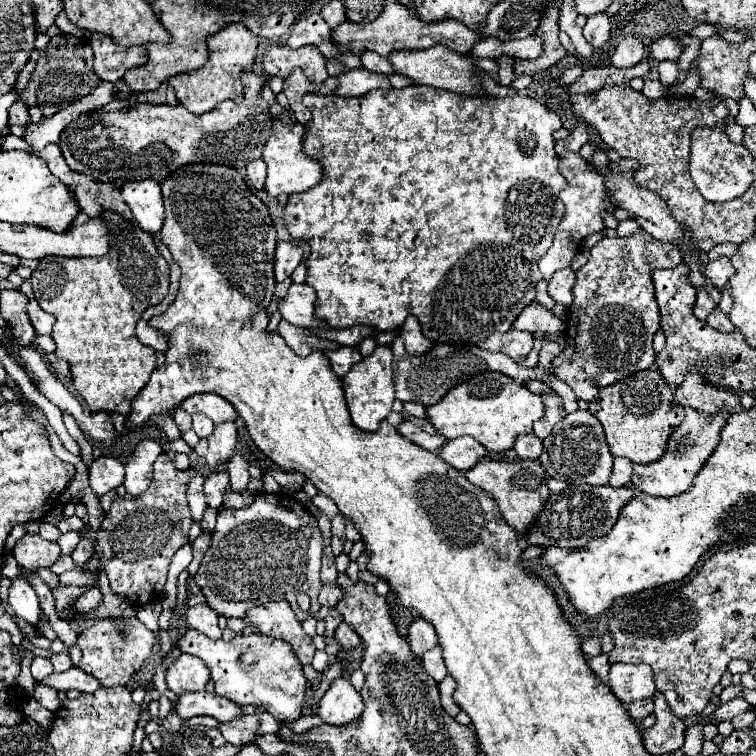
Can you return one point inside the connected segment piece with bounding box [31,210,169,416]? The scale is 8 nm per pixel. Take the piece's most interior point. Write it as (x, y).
(97, 302)

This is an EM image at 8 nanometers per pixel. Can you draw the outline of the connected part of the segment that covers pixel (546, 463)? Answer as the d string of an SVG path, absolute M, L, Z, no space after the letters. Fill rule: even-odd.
M577 410L567 414L557 428L543 440L543 454L539 456L541 466L551 478L563 480L567 484L607 484L613 468L613 456L607 448L601 422L589 410Z

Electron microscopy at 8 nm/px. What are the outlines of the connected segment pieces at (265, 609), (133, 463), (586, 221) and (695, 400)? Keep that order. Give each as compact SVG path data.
M269 602L265 606L257 606L247 612L245 620L251 622L251 626L259 630L259 634L273 636L273 638L287 642L297 654L297 660L301 666L311 664L313 654L315 654L315 644L303 632L289 604Z
M143 440L133 456L125 464L125 490L131 496L139 496L149 488L153 476L153 462L163 452L163 448L155 440Z
M565 152L563 156L559 156L559 174L567 180L567 188L561 190L561 194L559 194L559 198L565 204L565 216L563 216L563 220L561 220L557 232L555 232L551 248L539 260L539 270L541 270L545 280L549 280L557 270L571 264L573 256L581 248L581 242L589 234L601 232L605 228L603 212L609 208L605 186L601 184L601 174L589 162L585 162L579 154Z
M693 370L685 376L685 384L675 392L675 404L689 406L699 412L703 418L711 418L717 412L733 414L739 412L739 396L737 392L729 392L727 388L713 388L703 382L703 376Z

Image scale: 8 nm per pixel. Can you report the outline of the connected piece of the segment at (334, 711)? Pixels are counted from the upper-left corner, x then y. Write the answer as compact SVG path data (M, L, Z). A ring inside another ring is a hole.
M337 678L317 704L317 714L325 724L349 724L363 712L363 700L347 678Z

